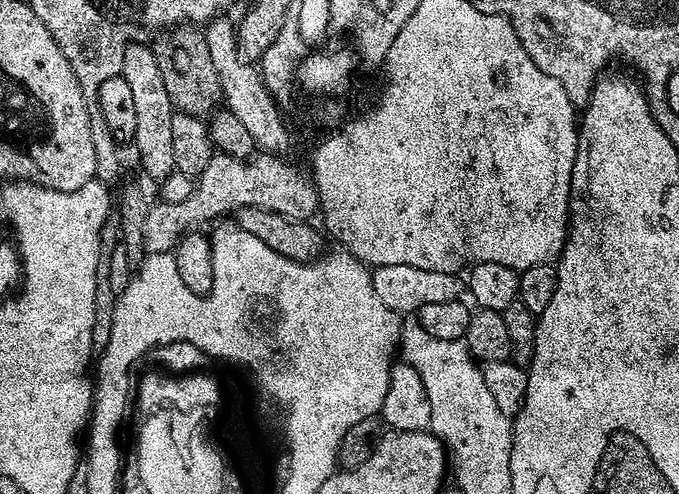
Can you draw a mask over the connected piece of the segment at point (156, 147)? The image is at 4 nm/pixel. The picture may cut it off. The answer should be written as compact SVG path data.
M133 42L124 51L124 71L122 75L130 85L136 107L138 130L134 147L144 163L144 172L155 182L167 179L174 171L174 141L170 134L173 106L170 94L166 94L166 82L162 82L164 71L158 66L158 58L151 47L141 42Z

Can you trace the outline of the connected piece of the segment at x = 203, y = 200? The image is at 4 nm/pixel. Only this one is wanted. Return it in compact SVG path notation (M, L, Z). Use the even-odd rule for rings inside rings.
M217 151L210 158L210 166L206 166L206 170L202 170L202 174L195 181L193 193L188 198L177 204L156 202L149 207L146 222L142 229L146 252L172 252L185 230L199 229L204 226L200 224L206 223L207 220L212 220L215 216L224 216L228 211L229 215L233 210L242 206L262 206L266 210L274 210L274 214L282 214L291 220L311 221L313 219L311 216L315 212L317 215L320 208L320 196L316 193L315 183L305 173L304 177L302 173L295 172L290 165L283 164L280 160L283 159L273 158L268 154L239 160L233 156L228 156L225 152Z

